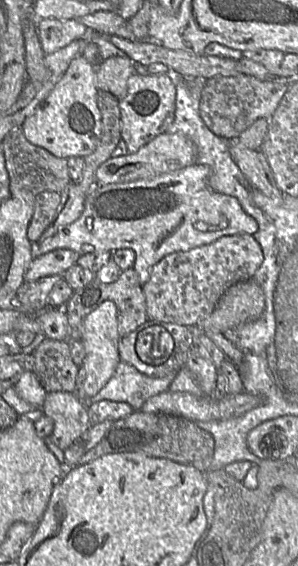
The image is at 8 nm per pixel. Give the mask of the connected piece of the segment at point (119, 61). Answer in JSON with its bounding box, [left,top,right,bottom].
[96,56,137,100]

